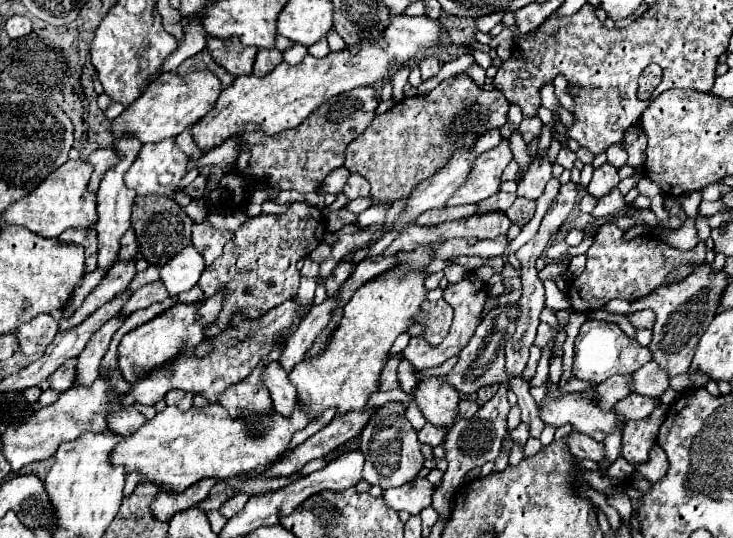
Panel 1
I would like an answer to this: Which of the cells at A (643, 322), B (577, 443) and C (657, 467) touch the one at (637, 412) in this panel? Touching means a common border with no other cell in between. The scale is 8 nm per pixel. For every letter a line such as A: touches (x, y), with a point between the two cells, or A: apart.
A: apart
B: apart
C: apart

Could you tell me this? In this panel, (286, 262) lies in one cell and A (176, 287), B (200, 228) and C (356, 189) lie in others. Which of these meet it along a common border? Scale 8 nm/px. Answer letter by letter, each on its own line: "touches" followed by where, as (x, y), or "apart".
A: touches (194, 285)
B: touches (221, 252)
C: apart

